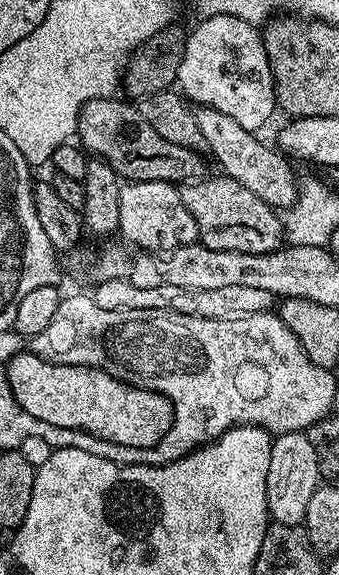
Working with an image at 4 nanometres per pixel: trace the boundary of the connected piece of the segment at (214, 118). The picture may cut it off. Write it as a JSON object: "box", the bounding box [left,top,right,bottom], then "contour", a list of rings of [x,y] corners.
{"box":[194,107,297,211],"contour":[[[199,107],[194,110],[194,114],[197,127],[203,136],[204,146],[208,150],[211,148],[216,163],[223,168],[220,170],[226,176],[233,178],[237,183],[241,183],[241,187],[253,191],[253,195],[257,195],[257,199],[261,199],[276,211],[287,211],[292,208],[296,198],[297,176],[295,177],[294,171],[291,170],[292,162],[278,148],[272,147],[270,149],[265,142],[258,141],[255,138],[258,136],[252,130],[241,127],[241,123],[229,119],[229,115],[221,115],[221,111]]]}

